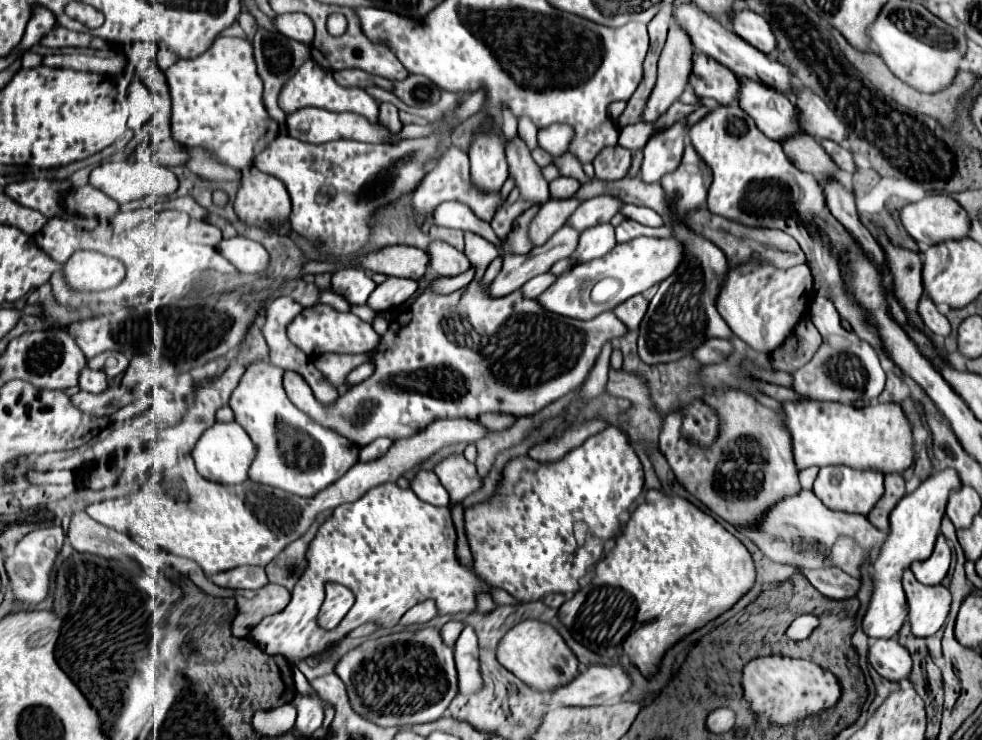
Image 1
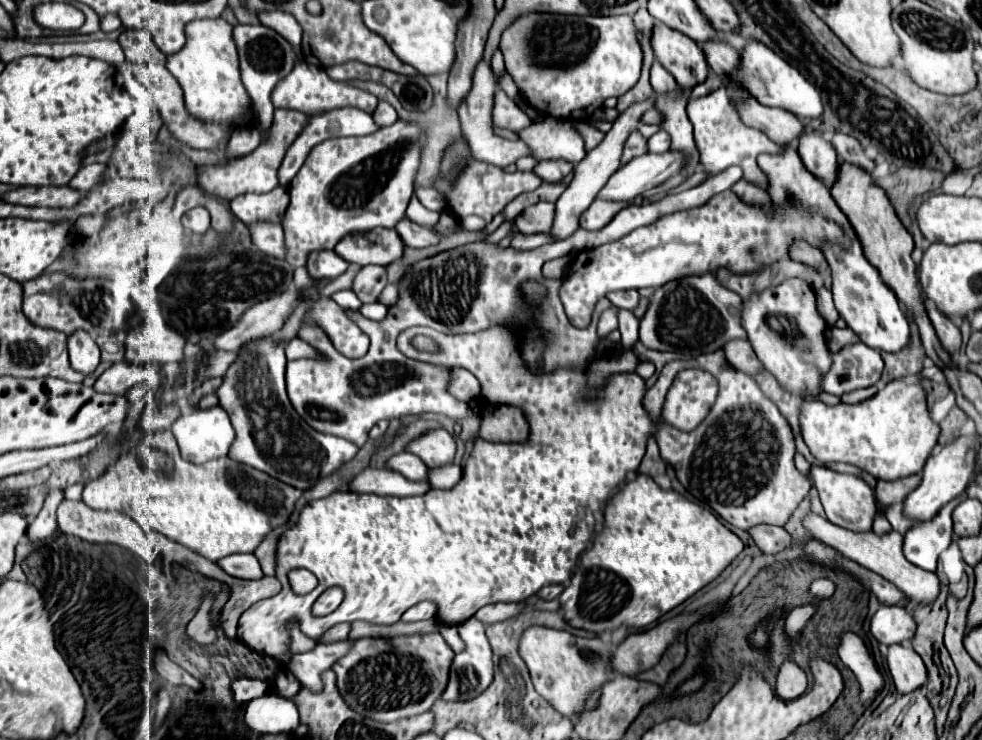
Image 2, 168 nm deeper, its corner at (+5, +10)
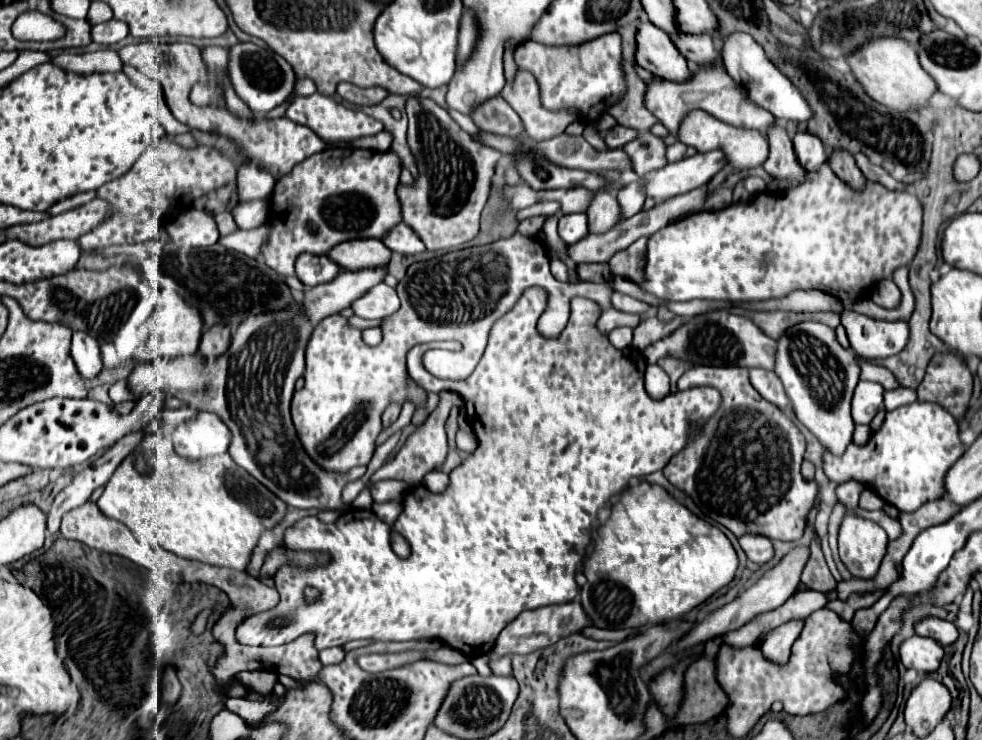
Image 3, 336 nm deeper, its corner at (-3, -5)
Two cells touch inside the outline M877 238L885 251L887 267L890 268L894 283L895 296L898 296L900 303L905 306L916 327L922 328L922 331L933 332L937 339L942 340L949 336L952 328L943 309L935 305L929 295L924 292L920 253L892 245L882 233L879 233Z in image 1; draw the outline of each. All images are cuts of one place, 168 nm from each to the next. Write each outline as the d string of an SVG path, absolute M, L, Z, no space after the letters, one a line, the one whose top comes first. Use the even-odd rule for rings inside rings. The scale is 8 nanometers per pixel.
M879 233L877 238L885 251L895 296L898 296L900 303L905 306L916 327L927 331L916 310L919 299L924 293L920 253L892 245L882 233Z
M926 292L921 295L916 310L927 332L933 332L935 338L942 340L950 335L952 328L943 309L935 305Z

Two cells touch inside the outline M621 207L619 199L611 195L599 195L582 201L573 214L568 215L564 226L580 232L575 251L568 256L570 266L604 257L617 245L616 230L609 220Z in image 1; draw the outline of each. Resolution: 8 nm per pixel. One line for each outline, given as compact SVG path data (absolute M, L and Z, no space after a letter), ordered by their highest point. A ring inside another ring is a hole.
M599 195L582 201L581 205L569 214L564 226L569 226L574 231L585 231L602 223L609 223L613 215L617 214L622 207L619 199L612 198L611 195Z
M602 223L589 227L580 232L575 251L568 256L570 266L586 263L604 257L617 245L616 230L609 223Z

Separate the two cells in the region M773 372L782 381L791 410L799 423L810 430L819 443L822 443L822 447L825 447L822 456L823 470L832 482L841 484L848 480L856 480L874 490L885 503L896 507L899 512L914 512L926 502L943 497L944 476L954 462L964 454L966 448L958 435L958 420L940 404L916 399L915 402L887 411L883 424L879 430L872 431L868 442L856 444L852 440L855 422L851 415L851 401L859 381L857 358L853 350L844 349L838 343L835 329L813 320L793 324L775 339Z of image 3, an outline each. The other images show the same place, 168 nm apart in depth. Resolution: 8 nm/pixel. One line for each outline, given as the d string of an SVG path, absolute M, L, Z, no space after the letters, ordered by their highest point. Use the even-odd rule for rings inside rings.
M806 320L788 327L775 339L773 372L782 381L799 423L810 430L827 451L842 455L853 442L855 430L851 401L860 370L854 351L838 343L835 329L822 322Z
M916 399L915 402L887 411L883 424L879 430L872 431L866 444L850 442L842 455L825 450L822 456L823 470L832 482L841 484L848 480L856 480L874 490L885 503L896 507L899 512L914 512L926 502L943 497L944 476L965 452L966 448L958 435L957 422L958 420L940 404Z

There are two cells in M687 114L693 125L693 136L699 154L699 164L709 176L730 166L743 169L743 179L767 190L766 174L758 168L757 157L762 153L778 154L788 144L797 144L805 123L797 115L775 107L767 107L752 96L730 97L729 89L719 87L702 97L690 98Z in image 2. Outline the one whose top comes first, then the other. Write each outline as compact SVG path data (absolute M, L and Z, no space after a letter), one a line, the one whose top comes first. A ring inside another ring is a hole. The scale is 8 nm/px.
M722 86L708 95L690 98L687 105L688 118L694 127L693 136L698 149L700 167L712 176L730 166L739 166L743 169L744 180L767 190L767 177L758 168L757 157L762 153L780 153L780 145L771 141L763 131L742 124L736 109L732 107L729 89Z
M743 96L742 99L730 97L730 101L742 124L763 131L780 148L788 144L796 145L798 136L805 129L806 124L799 116L790 111L762 105L752 96Z

